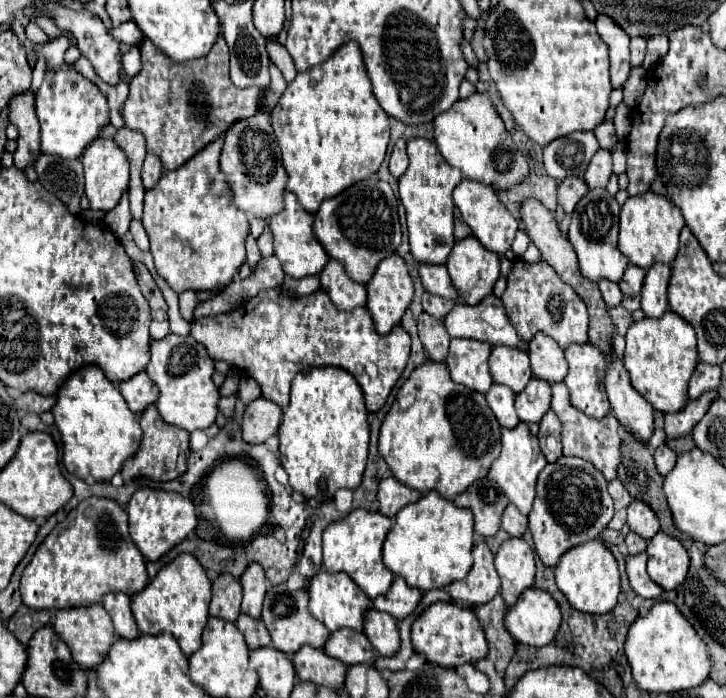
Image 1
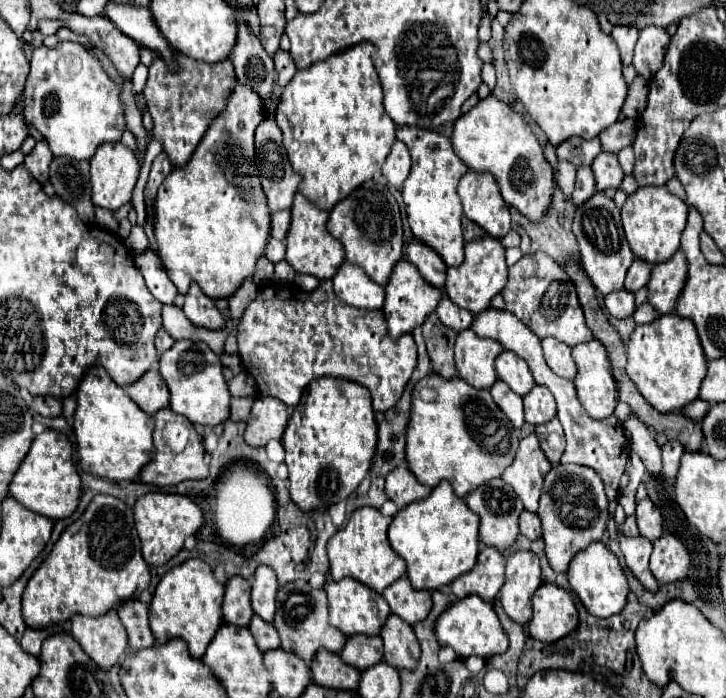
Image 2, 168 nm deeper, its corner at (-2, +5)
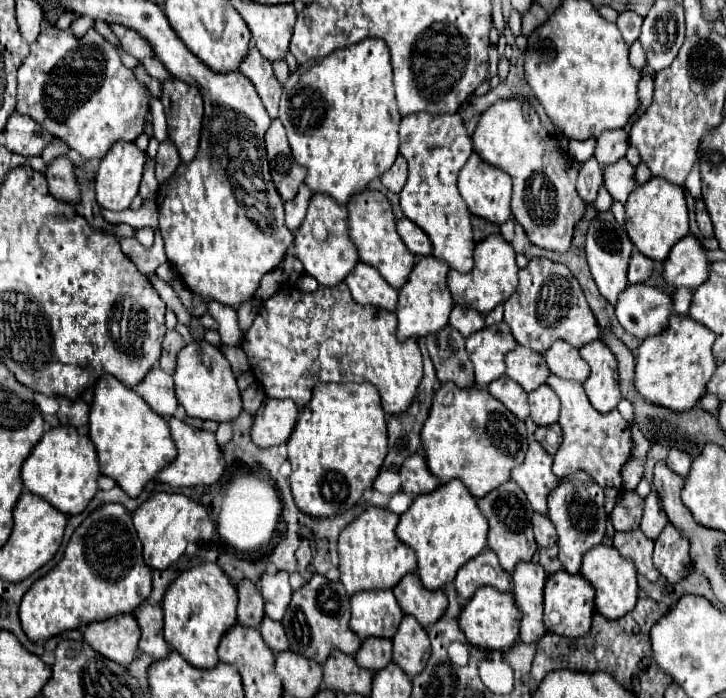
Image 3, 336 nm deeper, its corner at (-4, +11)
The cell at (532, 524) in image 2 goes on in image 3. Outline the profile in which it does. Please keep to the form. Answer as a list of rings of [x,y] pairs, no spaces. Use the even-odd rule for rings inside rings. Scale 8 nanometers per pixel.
[[[534,513],[534,517],[532,517],[532,529],[534,529],[536,543],[540,547],[554,547],[556,545],[558,535],[556,535],[556,529],[554,529],[552,521],[546,515]]]

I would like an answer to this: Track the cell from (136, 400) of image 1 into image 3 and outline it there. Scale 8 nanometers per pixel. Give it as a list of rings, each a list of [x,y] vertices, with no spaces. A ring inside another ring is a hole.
[[[158,365],[144,377],[144,381],[134,389],[158,415],[174,417],[178,409],[178,399],[172,385],[172,375],[164,373]]]

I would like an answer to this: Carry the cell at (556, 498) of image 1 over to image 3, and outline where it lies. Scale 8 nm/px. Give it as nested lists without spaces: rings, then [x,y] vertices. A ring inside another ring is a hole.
[[[576,473],[576,477],[568,477],[568,481],[560,481],[558,489],[548,497],[548,517],[550,521],[554,523],[556,531],[558,531],[558,559],[562,561],[564,569],[570,573],[570,575],[576,575],[580,571],[580,565],[582,565],[582,557],[586,551],[590,551],[592,547],[600,545],[602,539],[604,539],[604,529],[606,529],[606,513],[604,513],[604,491],[588,477],[584,477],[584,473]]]

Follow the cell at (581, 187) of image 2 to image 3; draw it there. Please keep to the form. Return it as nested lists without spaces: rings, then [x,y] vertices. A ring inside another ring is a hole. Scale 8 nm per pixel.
[[[592,157],[592,159],[588,159],[586,163],[582,163],[582,169],[580,169],[580,173],[578,173],[576,191],[578,191],[578,195],[580,195],[584,201],[594,203],[596,193],[598,193],[602,181],[604,181],[604,171],[602,171],[600,163]]]

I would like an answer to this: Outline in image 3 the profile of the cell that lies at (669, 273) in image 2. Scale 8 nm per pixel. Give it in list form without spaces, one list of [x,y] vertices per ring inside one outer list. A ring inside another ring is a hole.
[[[686,235],[672,247],[664,265],[664,277],[670,287],[696,289],[708,279],[708,269],[710,261],[704,247],[694,235]]]

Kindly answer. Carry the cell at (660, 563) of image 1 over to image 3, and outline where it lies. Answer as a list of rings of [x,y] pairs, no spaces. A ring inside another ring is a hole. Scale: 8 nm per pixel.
[[[666,525],[654,541],[654,565],[668,583],[682,581],[692,571],[690,541],[674,525]]]

